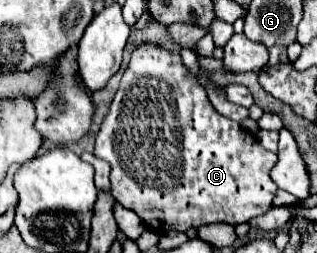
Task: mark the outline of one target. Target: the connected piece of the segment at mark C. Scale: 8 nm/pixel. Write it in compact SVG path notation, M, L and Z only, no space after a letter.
M152 43L134 49L110 111L96 135L94 155L112 167L110 183L114 199L132 209L154 233L188 231L190 227L208 223L246 223L266 213L278 191L270 179L278 157L262 149L252 131L220 115L210 105L204 87L190 75L180 53Z

